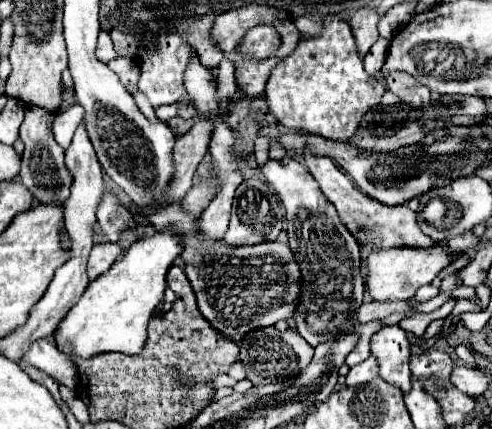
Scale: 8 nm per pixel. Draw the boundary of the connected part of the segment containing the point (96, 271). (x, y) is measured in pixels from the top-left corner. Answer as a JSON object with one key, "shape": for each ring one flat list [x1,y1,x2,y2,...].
{"shape":[[99,243,99,245,95,245,91,249,89,263,87,263,89,279,95,279,97,275,105,273,121,255,123,255,123,249,117,243]]}

